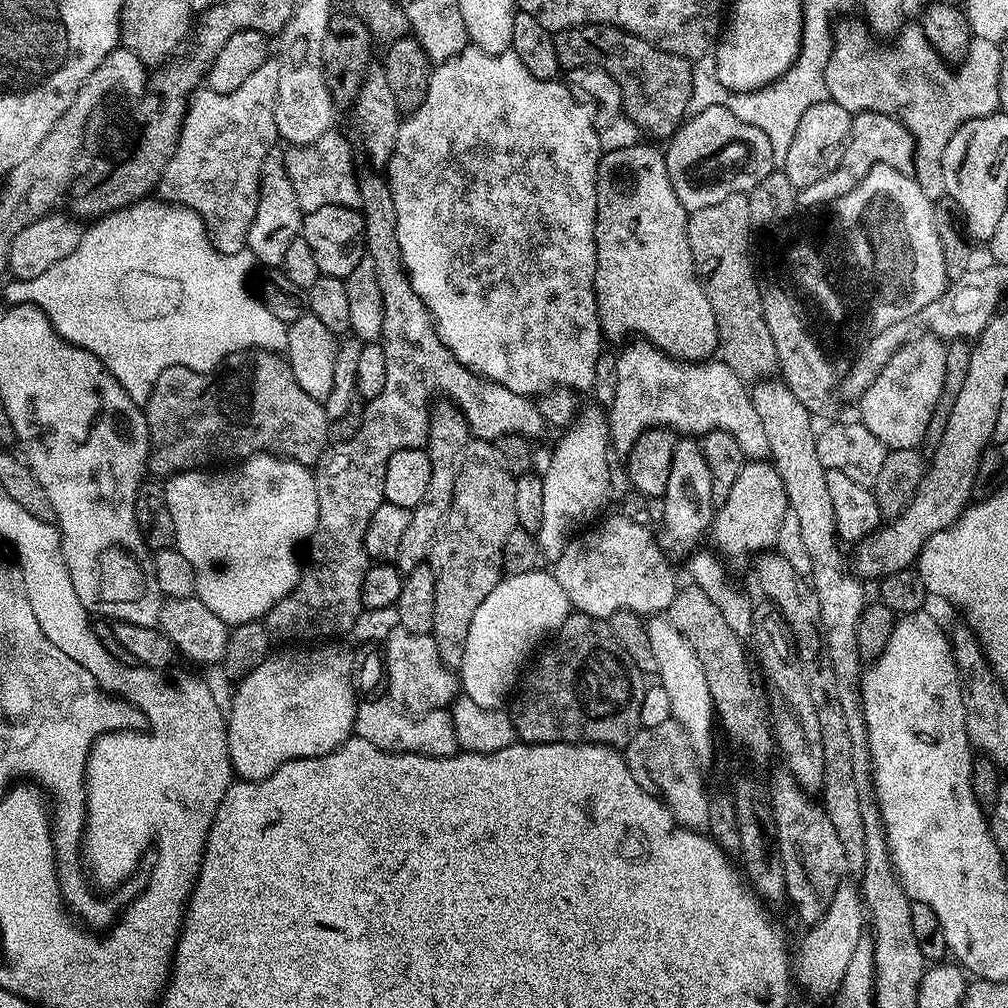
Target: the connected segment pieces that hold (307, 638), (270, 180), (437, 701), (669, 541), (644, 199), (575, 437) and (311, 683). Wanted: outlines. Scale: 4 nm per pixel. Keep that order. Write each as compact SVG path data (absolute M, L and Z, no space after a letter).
M361 171L358 176L360 191L360 207L364 218L364 247L367 259L374 262L374 274L378 274L378 290L382 294L382 330L378 341L384 351L384 385L374 399L363 406L364 417L356 428L356 433L341 444L333 443L324 449L319 462L314 465L316 489L318 490L318 522L307 541L308 564L303 565L294 590L286 598L282 598L267 614L266 627L273 637L280 640L304 640L300 642L316 642L321 638L340 638L340 635L351 633L358 614L364 608L362 602L362 578L370 567L370 561L364 549L366 526L370 526L370 518L374 510L378 510L384 499L384 467L394 454L403 448L424 448L428 442L428 413L433 403L435 392L447 398L464 414L469 433L478 440L499 442L504 436L522 436L533 438L540 436L546 429L546 423L539 412L535 399L514 394L514 390L506 390L493 380L477 376L466 366L459 364L454 354L448 349L436 332L432 323L432 315L418 298L412 283L408 281L408 272L402 262L402 250L398 250L398 222L394 214L394 198L388 189L388 181L379 171Z
M272 147L266 154L266 162L262 162L260 175L260 193L254 210L254 222L250 222L247 251L252 253L253 261L265 269L278 268L283 265L286 250L290 242L300 236L302 213L298 206L298 198L294 195L294 186L290 183L290 174L286 170L284 152L279 147Z
M398 627L383 641L386 692L391 703L409 714L448 708L458 695L458 676L438 654L432 635L414 634Z
M680 438L680 439L677 439L676 445L674 446L674 458L672 459L672 461L670 461L670 479L666 482L666 490L664 491L664 494L663 494L663 497L662 497L662 503L664 503L664 517L662 517L661 520L660 520L660 532L659 532L659 528L658 528L658 539L660 541L661 548L664 549L665 553L673 554L672 552L680 552L680 551L683 550L683 548L688 548L689 547L688 549L691 549L693 546L696 546L696 545L691 546L691 544L698 543L700 538L703 536L703 534L704 534L704 537L705 537L705 534L709 531L709 528L710 528L710 525L711 525L711 522L712 522L712 518L713 518L713 515L714 515L714 501L713 501L713 498L712 498L712 491L710 490L710 468L708 466L706 466L706 458L702 458L702 450L700 449L700 440L699 439L696 439L696 438Z
M641 142L634 146L626 146L626 150L614 150L601 155L598 174L596 175L596 273L594 274L594 294L598 306L600 331L605 337L628 336L635 334L643 338L655 348L673 356L675 360L685 362L703 362L717 351L720 339L716 329L714 310L710 306L710 298L706 298L704 286L696 274L696 264L690 254L688 241L688 218L690 213L684 209L682 202L678 202L678 194L674 194L674 186L670 186L670 174L666 170L664 152L661 149L651 148L648 142Z
M591 407L584 413L581 411L572 423L559 433L561 434L560 441L557 442L556 449L553 450L552 457L548 460L548 469L543 469L542 472L544 478L542 482L542 526L540 531L535 533L535 537L541 557L548 562L556 561L568 541L585 526L591 525L605 511L603 508L607 506L608 499L612 496L612 472L608 469L608 456L610 457L608 421L605 413L599 407Z
M324 642L319 646L304 646L301 652L280 652L277 654L269 654L257 668L250 670L250 674L246 674L235 685L236 693L232 696L232 709L227 709L227 732L229 742L229 757L232 760L233 773L242 780L261 780L270 774L274 774L274 770L278 770L286 762L291 760L305 760L311 756L325 756L333 752L335 748L341 748L348 737L353 735L356 726L356 706L358 703L358 694L354 689L354 681L352 678L352 661L354 659L353 649L343 648L340 642Z

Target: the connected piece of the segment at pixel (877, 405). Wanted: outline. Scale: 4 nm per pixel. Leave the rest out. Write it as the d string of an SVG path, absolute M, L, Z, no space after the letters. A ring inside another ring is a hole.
M921 334L901 348L882 366L878 378L870 382L858 401L859 419L888 447L916 448L926 434L926 426L934 414L934 406L942 394L946 374L946 344L937 336Z

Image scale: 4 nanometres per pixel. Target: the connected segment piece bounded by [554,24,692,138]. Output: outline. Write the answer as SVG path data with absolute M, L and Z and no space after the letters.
M580 24L577 28L567 28L554 35L554 50L558 54L561 69L569 68L601 68L618 82L618 90L624 103L623 115L629 116L634 126L640 128L645 137L664 136L671 138L689 115L688 103L692 97L692 64L682 56L675 56L666 50L656 48L650 42L638 38L621 28L613 28L611 24Z

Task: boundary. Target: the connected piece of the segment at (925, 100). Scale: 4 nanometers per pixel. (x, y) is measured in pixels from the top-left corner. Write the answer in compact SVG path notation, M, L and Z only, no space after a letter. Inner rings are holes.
M841 19L834 28L832 53L830 62L826 62L824 77L828 87L828 99L834 101L842 110L850 113L881 112L900 120L910 130L916 142L916 166L914 178L926 194L934 202L948 195L946 178L942 174L942 154L946 154L946 146L950 138L965 124L974 118L990 116L1000 106L1000 49L995 40L975 37L968 47L964 59L955 65L956 72L947 68L945 57L941 55L935 44L928 39L919 23L905 23L901 27L893 44L879 44L877 37L870 31L863 19Z

